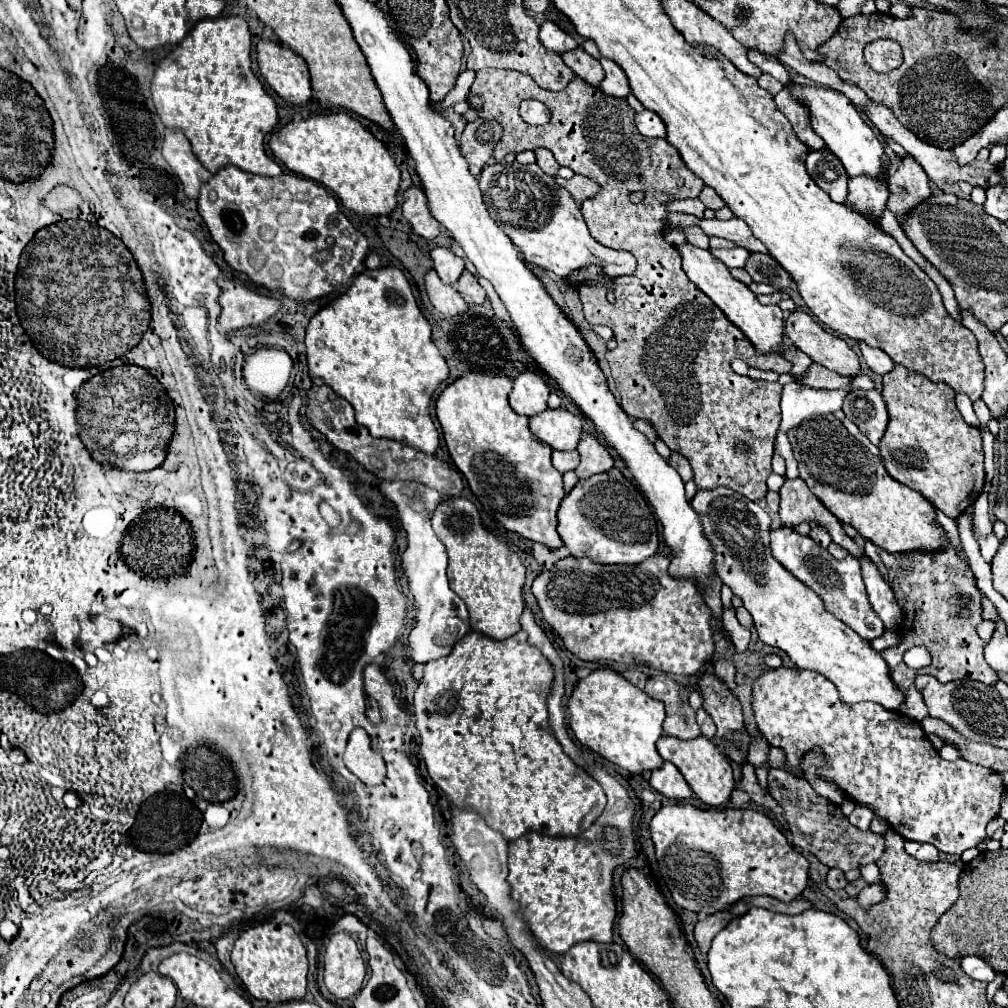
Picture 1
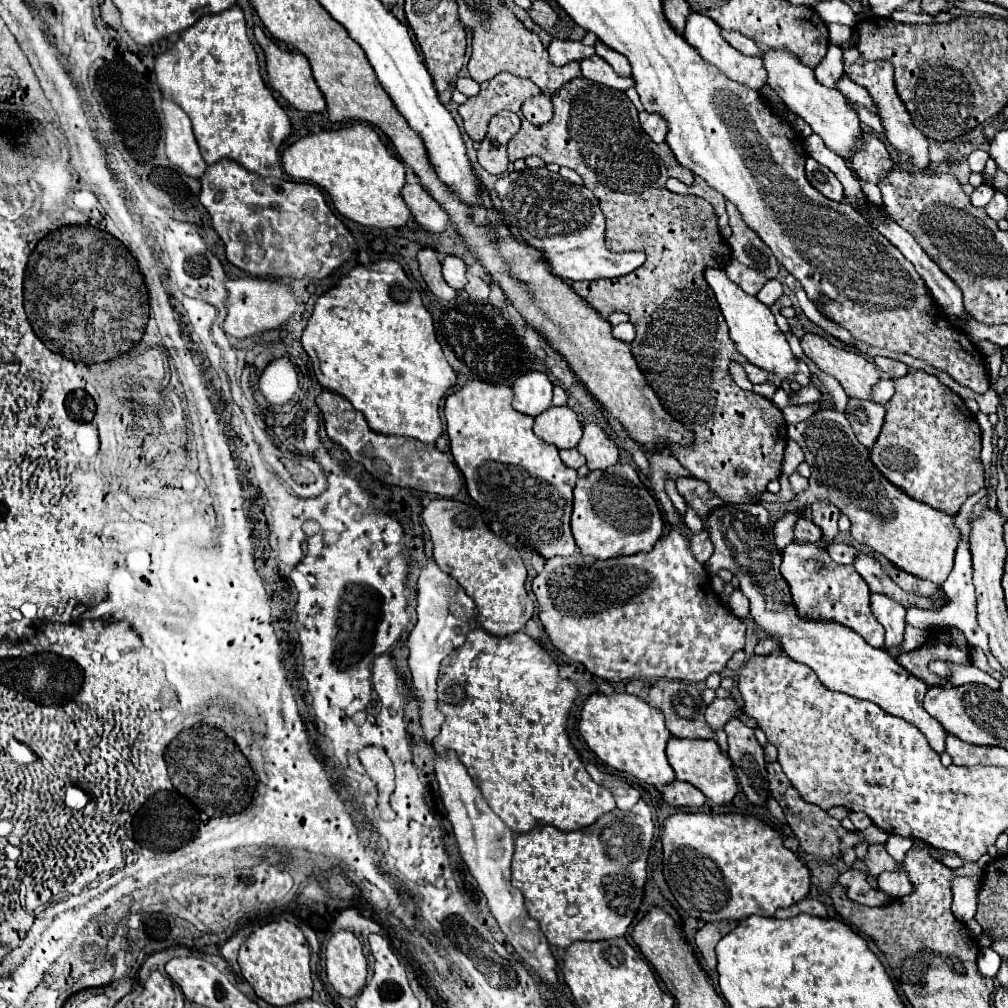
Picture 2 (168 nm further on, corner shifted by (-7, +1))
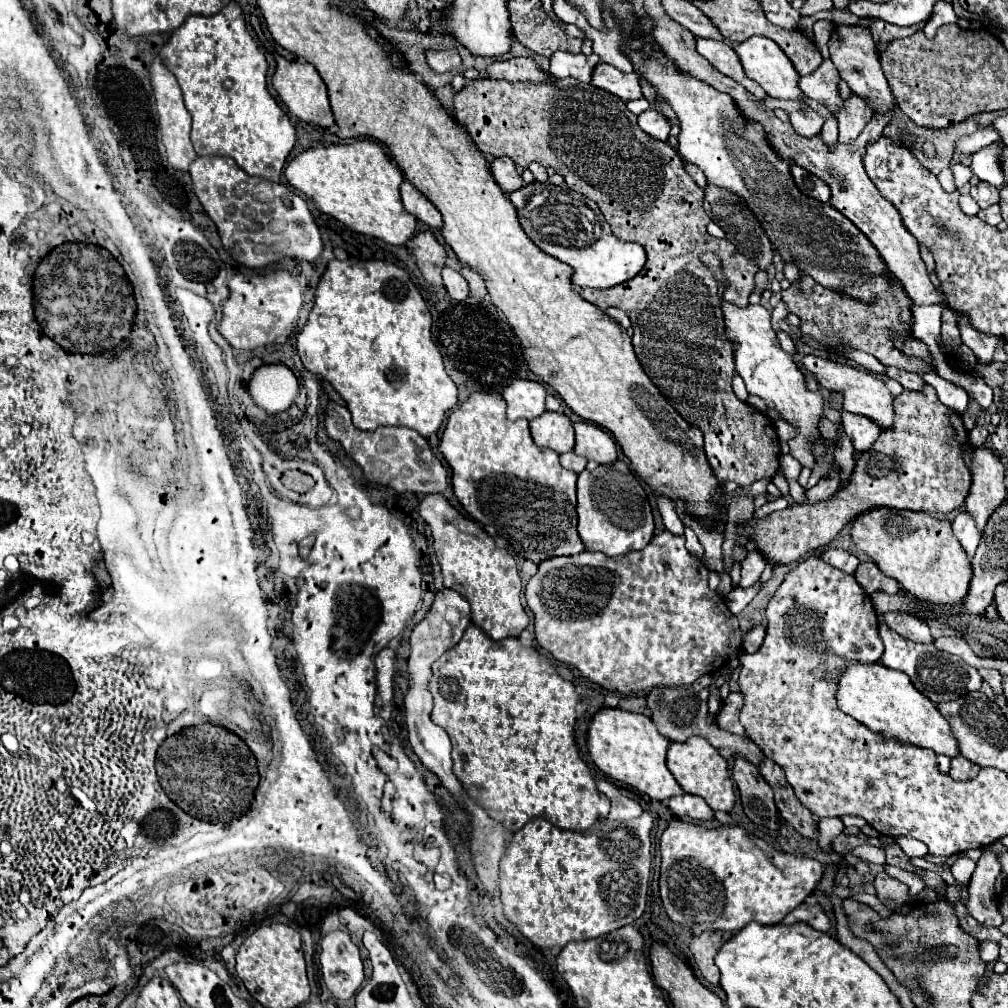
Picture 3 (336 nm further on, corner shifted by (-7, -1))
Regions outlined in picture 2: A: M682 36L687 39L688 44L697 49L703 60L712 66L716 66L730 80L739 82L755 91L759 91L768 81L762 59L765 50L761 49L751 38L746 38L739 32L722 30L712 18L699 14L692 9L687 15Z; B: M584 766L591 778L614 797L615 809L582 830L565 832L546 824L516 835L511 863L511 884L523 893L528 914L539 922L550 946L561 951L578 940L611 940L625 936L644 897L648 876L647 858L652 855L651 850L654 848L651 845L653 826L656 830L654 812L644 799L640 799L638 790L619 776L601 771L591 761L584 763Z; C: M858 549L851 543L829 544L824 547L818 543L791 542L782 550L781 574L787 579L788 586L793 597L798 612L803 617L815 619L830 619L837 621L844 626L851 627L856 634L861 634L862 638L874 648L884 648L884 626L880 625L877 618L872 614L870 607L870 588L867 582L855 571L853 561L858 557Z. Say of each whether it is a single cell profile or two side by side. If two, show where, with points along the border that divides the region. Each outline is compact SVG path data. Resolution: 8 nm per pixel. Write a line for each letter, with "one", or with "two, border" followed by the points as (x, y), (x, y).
A: two, border (722, 30), (721, 35), (733, 47), (746, 55), (761, 58)
B: two, border (640, 799), (630, 809), (616, 807)
C: two, border (826, 547), (827, 554), (835, 562), (851, 565)

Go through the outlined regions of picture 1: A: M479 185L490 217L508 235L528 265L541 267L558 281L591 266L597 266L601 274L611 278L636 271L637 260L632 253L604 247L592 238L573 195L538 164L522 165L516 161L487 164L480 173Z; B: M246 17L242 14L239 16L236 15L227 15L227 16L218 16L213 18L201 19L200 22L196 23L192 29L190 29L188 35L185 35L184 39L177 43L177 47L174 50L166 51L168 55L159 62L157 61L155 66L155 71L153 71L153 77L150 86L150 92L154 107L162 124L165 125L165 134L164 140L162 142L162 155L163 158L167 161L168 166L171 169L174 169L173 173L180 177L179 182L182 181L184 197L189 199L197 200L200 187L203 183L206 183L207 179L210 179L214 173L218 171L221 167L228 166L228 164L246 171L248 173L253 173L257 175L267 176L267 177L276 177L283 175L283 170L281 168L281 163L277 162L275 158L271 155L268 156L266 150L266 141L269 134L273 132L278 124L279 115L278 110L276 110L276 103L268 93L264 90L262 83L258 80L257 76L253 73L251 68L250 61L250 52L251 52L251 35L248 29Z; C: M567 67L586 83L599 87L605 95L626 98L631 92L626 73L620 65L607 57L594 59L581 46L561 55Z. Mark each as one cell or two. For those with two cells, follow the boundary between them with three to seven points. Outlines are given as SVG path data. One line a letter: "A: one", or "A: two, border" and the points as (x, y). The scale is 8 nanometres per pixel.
A: one
B: two, border (165, 128), (178, 129), (189, 142), (191, 152), (212, 174)
C: two, border (599, 59), (604, 73), (599, 86)

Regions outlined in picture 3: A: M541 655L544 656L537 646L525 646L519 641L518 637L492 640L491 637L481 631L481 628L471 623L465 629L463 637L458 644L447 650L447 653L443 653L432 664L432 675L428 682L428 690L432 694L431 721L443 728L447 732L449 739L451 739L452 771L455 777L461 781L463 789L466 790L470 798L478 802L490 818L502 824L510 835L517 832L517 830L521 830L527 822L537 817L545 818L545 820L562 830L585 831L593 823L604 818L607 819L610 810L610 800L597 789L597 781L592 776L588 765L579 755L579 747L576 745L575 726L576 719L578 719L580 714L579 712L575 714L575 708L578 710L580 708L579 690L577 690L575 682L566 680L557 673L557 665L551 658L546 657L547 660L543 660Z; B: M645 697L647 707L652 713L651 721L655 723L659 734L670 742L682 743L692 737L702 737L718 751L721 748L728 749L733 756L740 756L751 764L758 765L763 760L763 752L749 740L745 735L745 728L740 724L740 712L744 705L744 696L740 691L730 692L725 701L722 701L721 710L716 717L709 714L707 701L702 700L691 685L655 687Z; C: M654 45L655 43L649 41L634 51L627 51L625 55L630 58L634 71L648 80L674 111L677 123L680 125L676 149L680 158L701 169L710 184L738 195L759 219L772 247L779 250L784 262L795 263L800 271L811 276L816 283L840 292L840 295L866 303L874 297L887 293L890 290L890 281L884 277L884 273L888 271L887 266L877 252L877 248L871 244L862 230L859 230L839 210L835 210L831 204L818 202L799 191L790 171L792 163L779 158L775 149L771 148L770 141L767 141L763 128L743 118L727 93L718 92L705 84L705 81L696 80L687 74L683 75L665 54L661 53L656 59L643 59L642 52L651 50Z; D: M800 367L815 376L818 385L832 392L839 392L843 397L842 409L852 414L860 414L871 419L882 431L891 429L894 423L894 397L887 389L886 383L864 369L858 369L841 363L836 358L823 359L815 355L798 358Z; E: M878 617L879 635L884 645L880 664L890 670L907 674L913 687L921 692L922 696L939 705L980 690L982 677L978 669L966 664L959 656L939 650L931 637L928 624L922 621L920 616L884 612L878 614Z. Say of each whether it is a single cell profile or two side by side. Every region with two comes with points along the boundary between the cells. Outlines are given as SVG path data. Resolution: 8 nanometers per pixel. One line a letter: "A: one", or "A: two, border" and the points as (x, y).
A: one
B: two, border (715, 717), (715, 722), (722, 729), (744, 735)
C: one
D: one
E: two, border (882, 614), (884, 623), (899, 635), (913, 642), (933, 643)

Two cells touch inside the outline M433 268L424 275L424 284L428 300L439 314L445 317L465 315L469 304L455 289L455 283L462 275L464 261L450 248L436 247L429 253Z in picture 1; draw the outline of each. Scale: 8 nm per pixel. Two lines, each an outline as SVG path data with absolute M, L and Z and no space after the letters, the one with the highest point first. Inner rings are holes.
M436 247L429 253L434 271L445 285L455 286L464 268L464 261L457 257L450 248Z
M434 268L428 269L423 279L428 300L439 314L454 317L469 311L469 304L456 291L455 286L445 285Z

